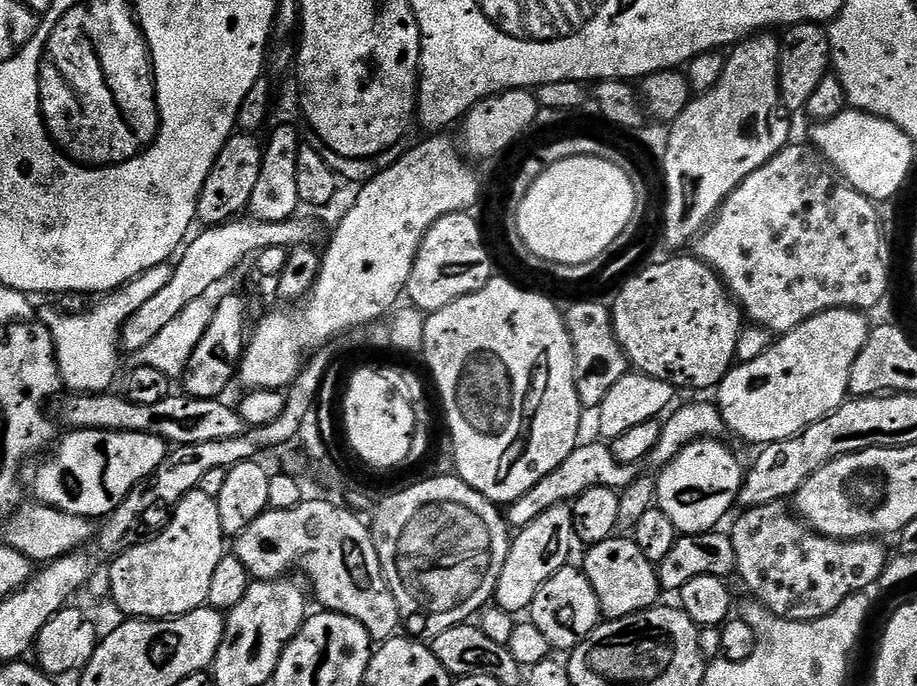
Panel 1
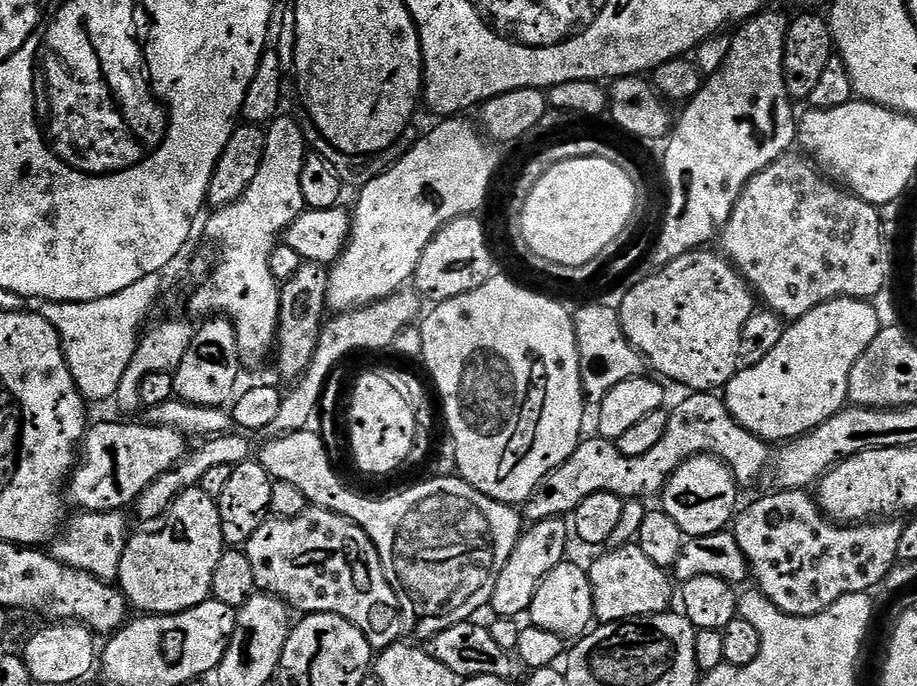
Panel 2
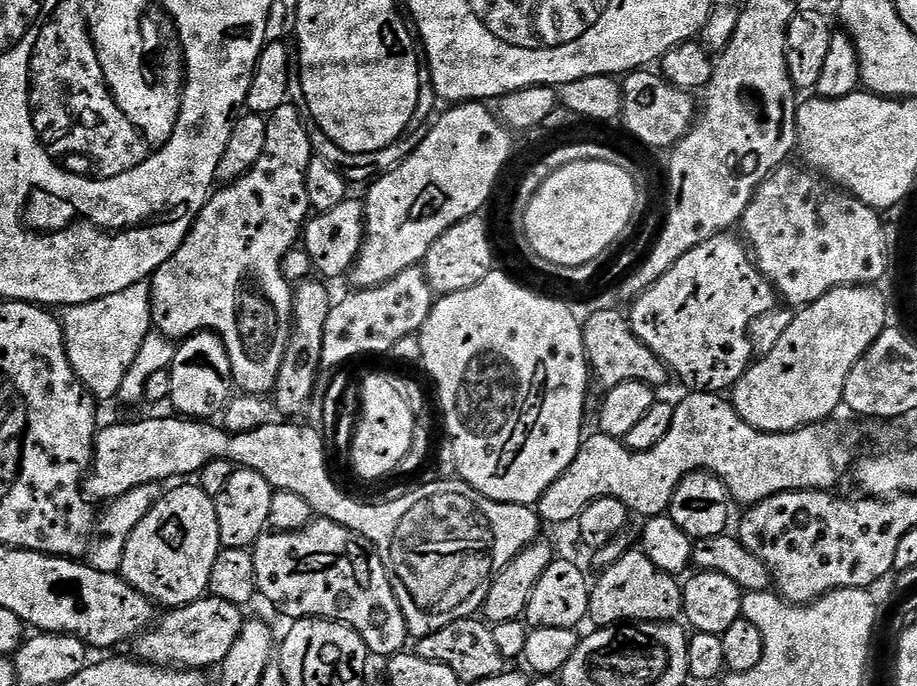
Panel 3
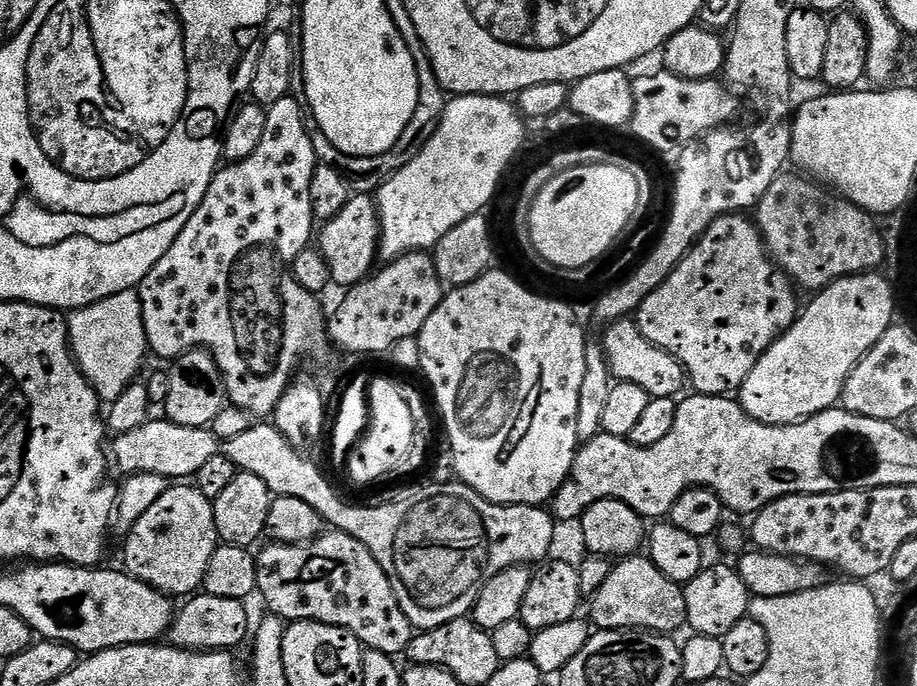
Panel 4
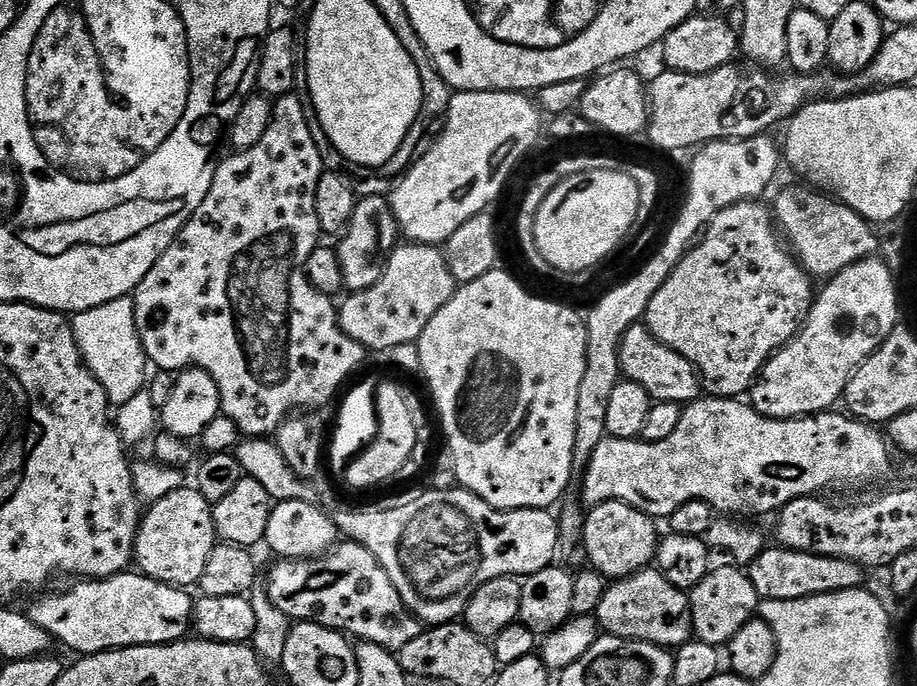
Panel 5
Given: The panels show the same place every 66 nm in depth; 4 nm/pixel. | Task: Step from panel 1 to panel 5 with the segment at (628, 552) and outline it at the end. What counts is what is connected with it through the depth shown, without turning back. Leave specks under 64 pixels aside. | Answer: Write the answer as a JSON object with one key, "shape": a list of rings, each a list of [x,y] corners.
{"shape":[[[652,566],[609,583],[594,615],[597,624],[609,636],[650,642],[669,650],[682,647],[694,636],[689,593],[678,590],[678,586],[670,586],[670,582]]]}

